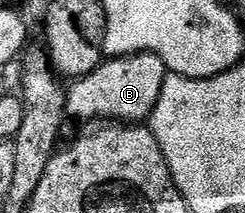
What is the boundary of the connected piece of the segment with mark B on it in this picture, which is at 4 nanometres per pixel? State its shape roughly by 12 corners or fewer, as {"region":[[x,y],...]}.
{"region":[[107,57],[69,83],[67,115],[145,123],[166,62]]}

